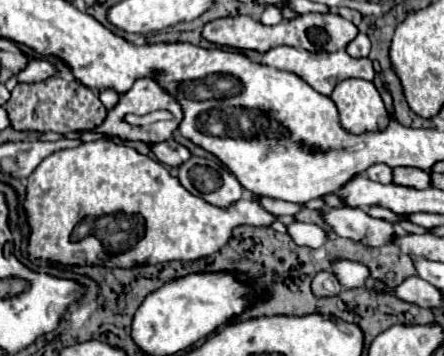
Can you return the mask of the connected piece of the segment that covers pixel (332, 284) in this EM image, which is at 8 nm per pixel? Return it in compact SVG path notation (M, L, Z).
M323 270L323 272L315 274L315 278L311 282L311 292L317 298L331 298L341 292L341 286L333 274L327 274L327 270Z

